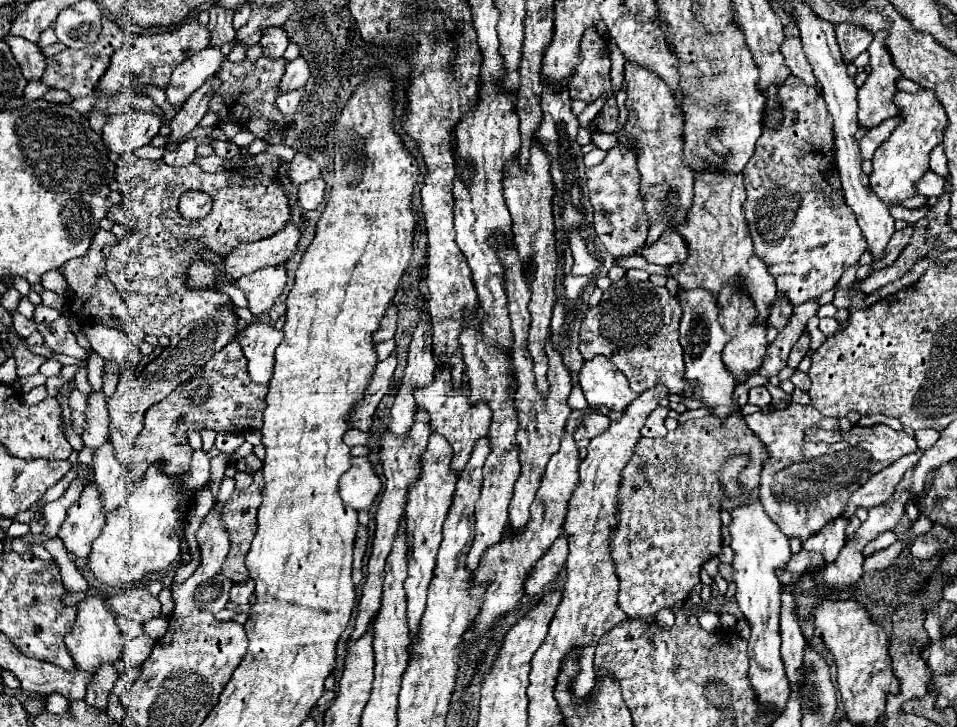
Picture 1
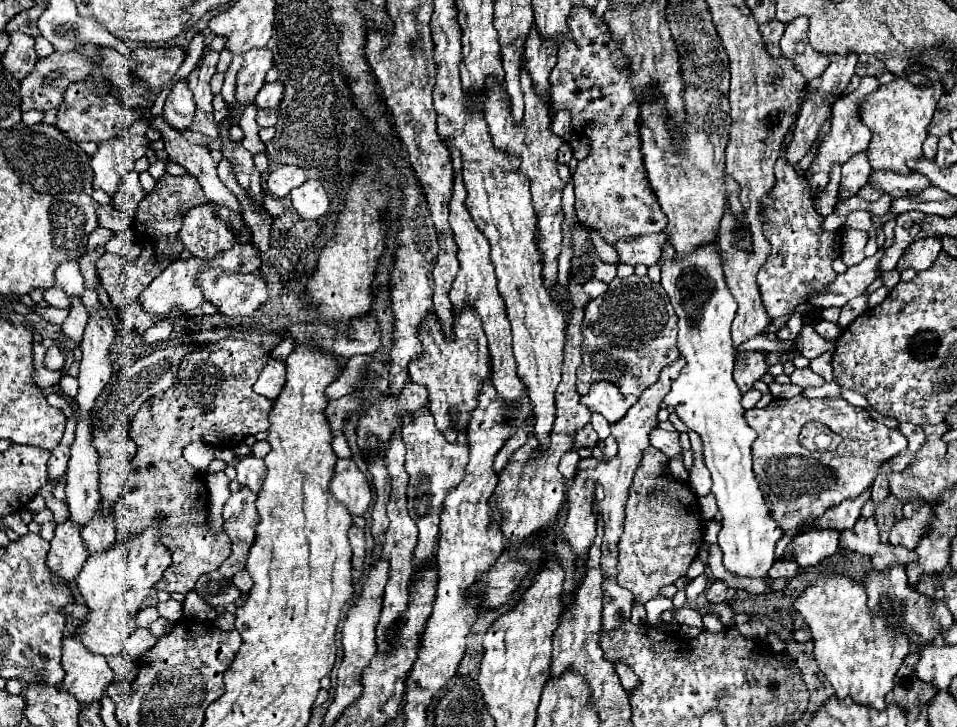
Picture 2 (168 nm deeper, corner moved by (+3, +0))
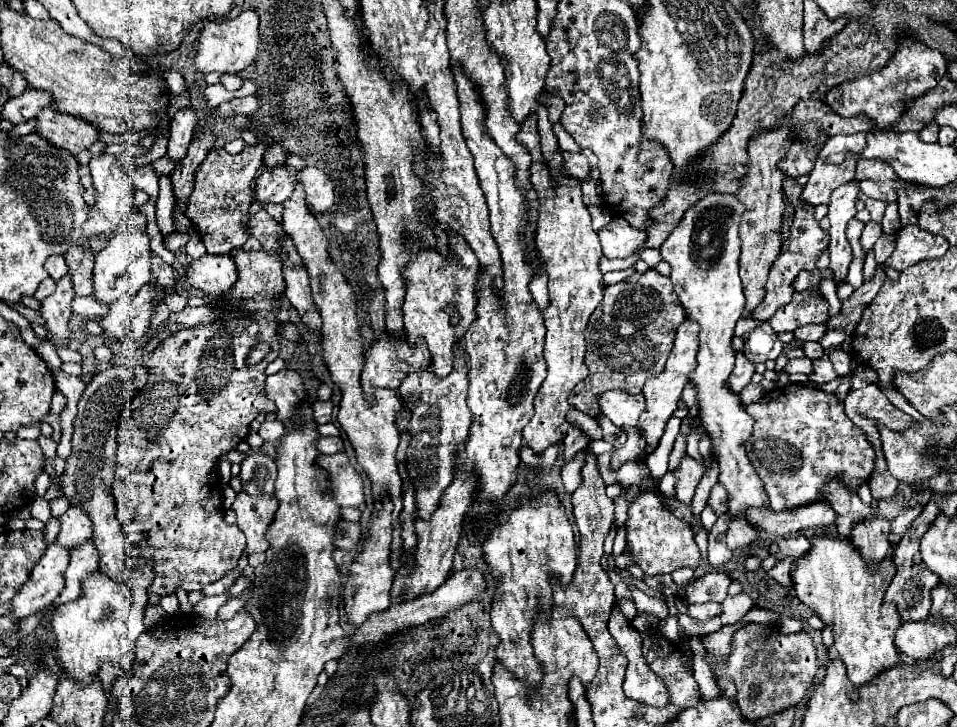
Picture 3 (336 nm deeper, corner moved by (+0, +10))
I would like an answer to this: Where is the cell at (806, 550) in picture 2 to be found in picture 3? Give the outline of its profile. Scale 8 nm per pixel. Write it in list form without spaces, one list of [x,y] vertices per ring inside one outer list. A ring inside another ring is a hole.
[[[796,534],[796,536],[786,536],[786,538],[780,538],[778,542],[770,544],[768,552],[776,558],[800,558],[802,554],[806,554],[810,548],[810,540],[802,534]]]

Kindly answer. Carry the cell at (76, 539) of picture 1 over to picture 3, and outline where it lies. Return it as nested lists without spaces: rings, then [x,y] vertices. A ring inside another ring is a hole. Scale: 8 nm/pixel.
[[[56,542],[46,548],[28,582],[24,582],[24,586],[16,592],[16,598],[12,598],[12,616],[16,620],[36,614],[44,606],[52,604],[52,600],[60,594],[64,588],[64,570],[70,558],[68,554],[70,552]]]

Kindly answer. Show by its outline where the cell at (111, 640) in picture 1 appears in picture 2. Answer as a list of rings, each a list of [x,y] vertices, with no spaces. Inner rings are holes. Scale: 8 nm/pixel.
[[[73,634],[63,638],[61,652],[61,666],[67,672],[61,682],[63,688],[69,690],[81,706],[101,700],[105,686],[113,682],[113,670],[109,668],[107,658],[85,652],[85,646]]]

